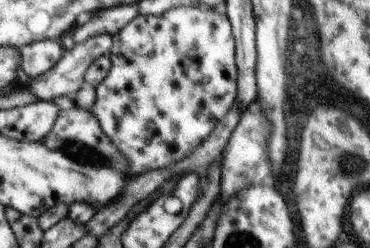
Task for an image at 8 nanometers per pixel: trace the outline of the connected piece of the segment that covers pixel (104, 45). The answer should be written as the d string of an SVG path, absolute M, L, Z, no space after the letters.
M97 35L65 51L61 60L46 73L30 79L27 87L39 100L77 94L84 86L87 69L99 58L110 54L112 36Z

